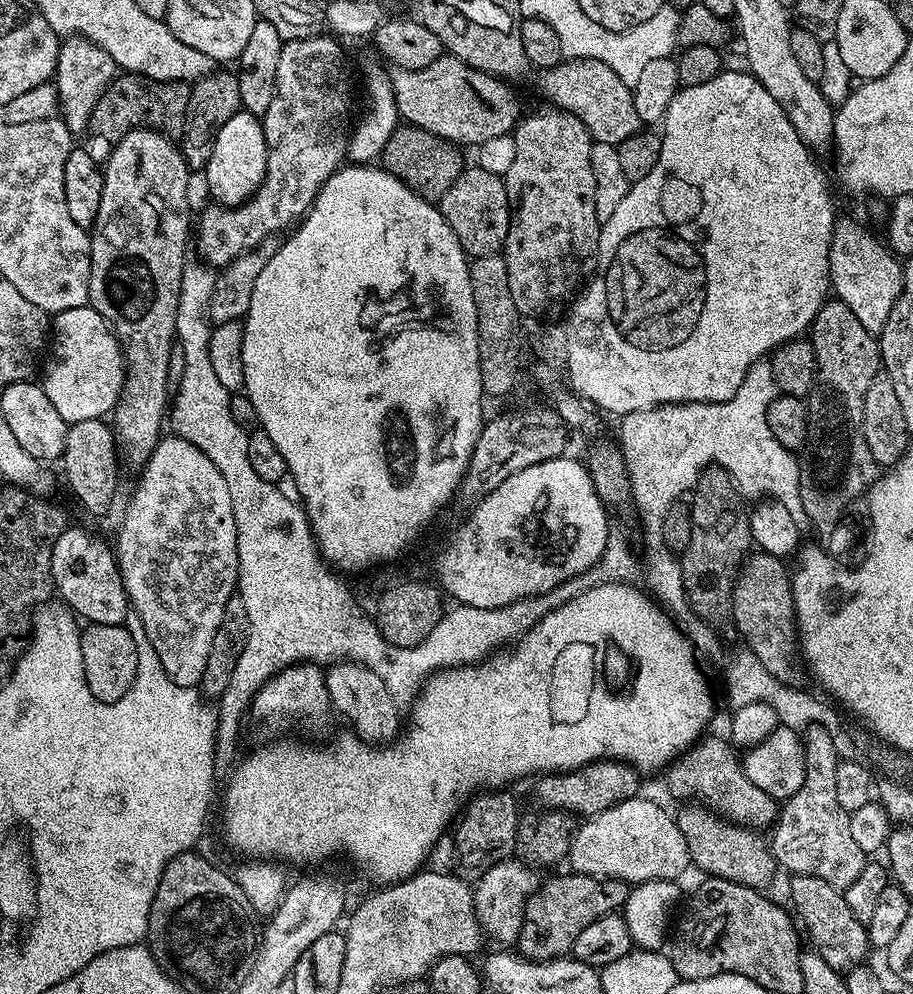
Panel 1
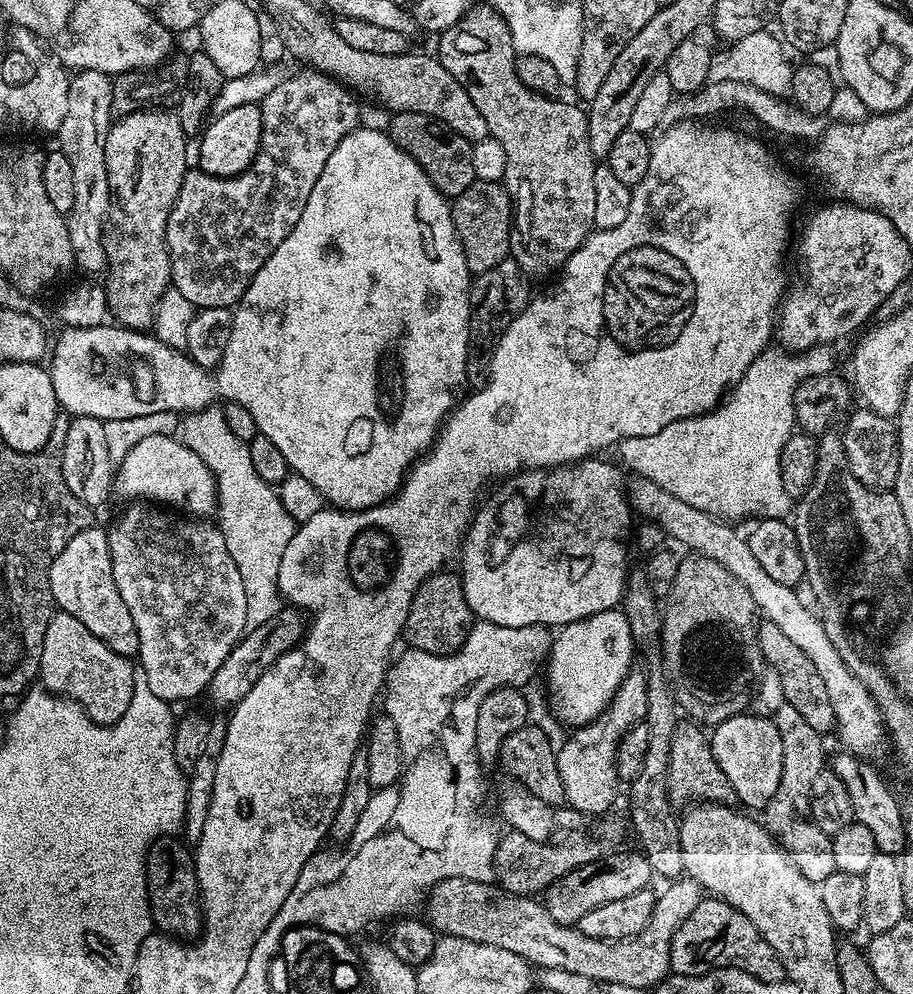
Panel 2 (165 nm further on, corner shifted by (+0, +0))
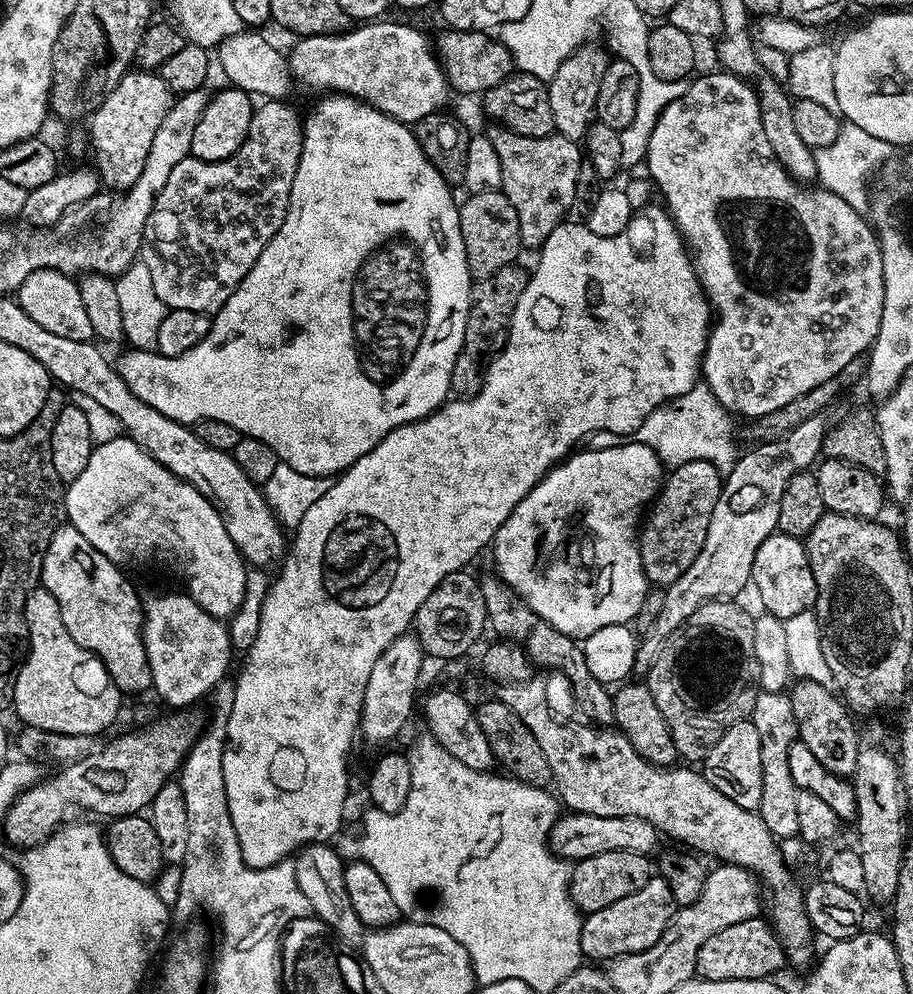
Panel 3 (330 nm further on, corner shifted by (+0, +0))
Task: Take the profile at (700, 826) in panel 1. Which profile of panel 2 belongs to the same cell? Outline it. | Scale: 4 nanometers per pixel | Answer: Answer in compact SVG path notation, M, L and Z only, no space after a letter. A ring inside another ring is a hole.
M687 723L677 726L676 733L670 736L668 744L670 750L668 772L670 800L676 806L680 806L680 804L692 806L697 802L731 805L736 800L736 795L726 774L722 774L722 766L718 766L718 762L714 758L709 733L699 723Z

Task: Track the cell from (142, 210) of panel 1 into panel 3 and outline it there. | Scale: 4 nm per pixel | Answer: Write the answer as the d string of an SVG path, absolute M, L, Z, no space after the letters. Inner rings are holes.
M129 70L121 78L111 93L92 112L92 136L90 132L90 148L96 151L95 171L100 173L101 181L109 189L126 190L138 182L142 174L142 166L146 166L146 154L150 154L150 146L154 143L154 134L158 126L162 126L162 118L166 118L166 110L170 110L174 93L166 86L162 77L152 70Z

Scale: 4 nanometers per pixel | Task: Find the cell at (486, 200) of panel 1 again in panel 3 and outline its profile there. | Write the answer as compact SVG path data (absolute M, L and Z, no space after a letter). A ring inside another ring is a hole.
M503 191L474 192L467 197L469 200L459 205L460 229L462 230L462 246L466 246L466 262L473 281L490 278L490 274L498 274L502 266L517 263L516 255L522 252L520 243L520 223L514 206L510 206L510 198L506 198Z

